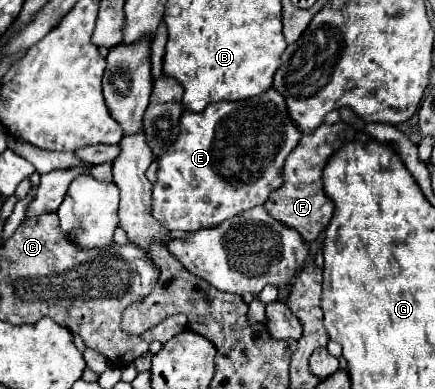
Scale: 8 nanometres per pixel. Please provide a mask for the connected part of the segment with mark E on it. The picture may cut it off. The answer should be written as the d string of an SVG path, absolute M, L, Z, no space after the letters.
M268 89L260 97L236 103L208 105L208 109L200 113L182 113L180 135L158 161L158 175L152 189L152 215L158 221L164 221L168 229L198 231L216 227L236 213L262 205L270 191L280 187L280 169L288 153L298 145L300 137L302 131L290 119L286 101L276 89Z

